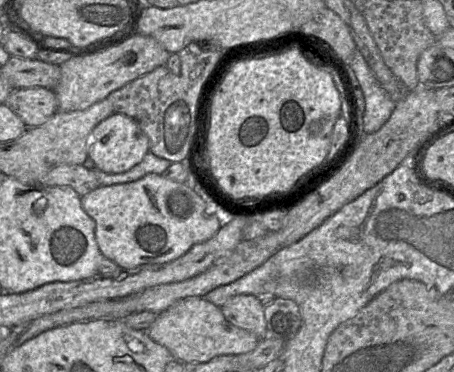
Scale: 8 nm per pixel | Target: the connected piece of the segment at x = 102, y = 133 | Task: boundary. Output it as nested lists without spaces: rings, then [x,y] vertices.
[[[113,113],[98,123],[88,141],[88,158],[93,160],[96,169],[109,174],[123,173],[138,164],[149,152],[149,139],[133,118]]]

